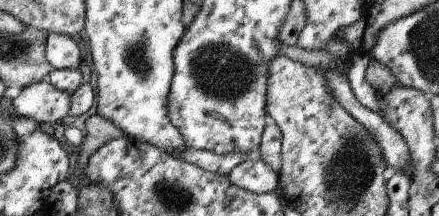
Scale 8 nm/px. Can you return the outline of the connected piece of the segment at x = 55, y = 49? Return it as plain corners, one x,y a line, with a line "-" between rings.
48,33
47,59
56,70
78,69
81,63
76,41
68,34

